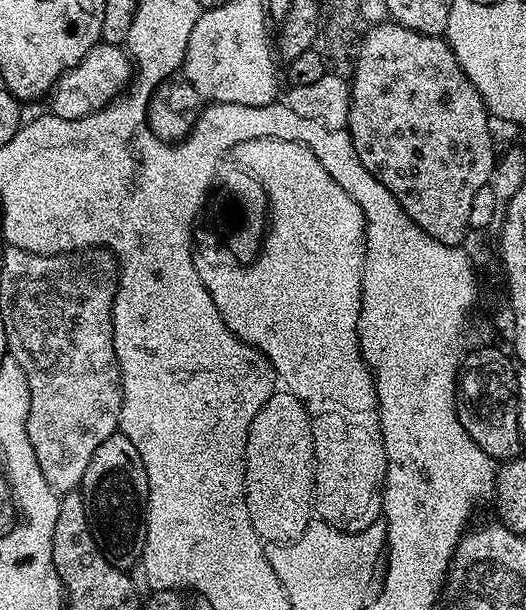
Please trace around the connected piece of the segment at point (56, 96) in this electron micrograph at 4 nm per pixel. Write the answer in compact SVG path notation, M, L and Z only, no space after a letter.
M95 45L70 71L66 71L56 82L51 94L51 116L58 119L82 119L111 101L115 101L128 87L132 79L134 62L127 52L119 45Z

